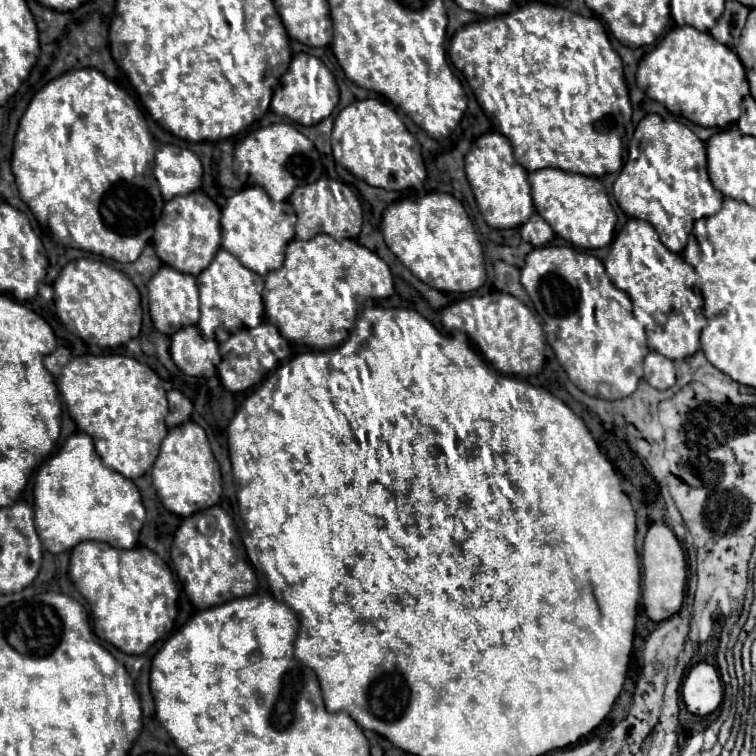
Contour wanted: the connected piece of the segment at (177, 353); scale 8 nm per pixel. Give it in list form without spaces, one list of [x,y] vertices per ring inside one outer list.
[[[187,326],[187,328],[181,328],[177,330],[173,336],[171,336],[170,353],[173,362],[177,364],[177,368],[187,376],[203,377],[209,379],[216,375],[217,365],[221,361],[219,354],[218,342],[216,340],[205,338],[201,336],[199,328],[197,326]]]

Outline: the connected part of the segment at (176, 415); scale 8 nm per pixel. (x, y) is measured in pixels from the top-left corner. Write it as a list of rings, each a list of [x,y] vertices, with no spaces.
[[[179,390],[167,392],[167,400],[169,400],[169,414],[167,414],[167,420],[165,420],[167,428],[173,428],[173,426],[177,426],[181,422],[187,422],[191,418],[193,404]]]

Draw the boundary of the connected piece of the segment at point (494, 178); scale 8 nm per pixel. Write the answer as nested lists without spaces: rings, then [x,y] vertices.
[[[487,132],[477,138],[471,152],[465,156],[465,174],[475,194],[479,212],[491,228],[519,228],[535,212],[527,172],[513,158],[509,140],[499,132]]]

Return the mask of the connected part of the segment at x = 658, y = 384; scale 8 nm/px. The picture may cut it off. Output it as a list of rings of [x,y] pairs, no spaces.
[[[649,352],[645,358],[643,380],[657,390],[667,390],[675,386],[675,364],[659,352]]]

